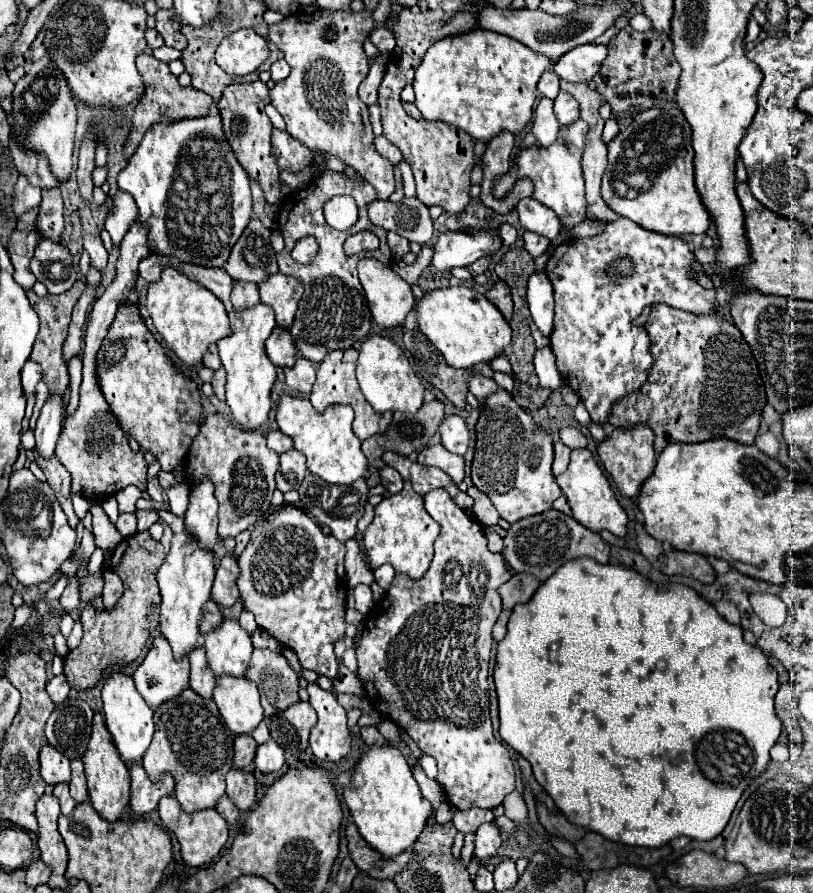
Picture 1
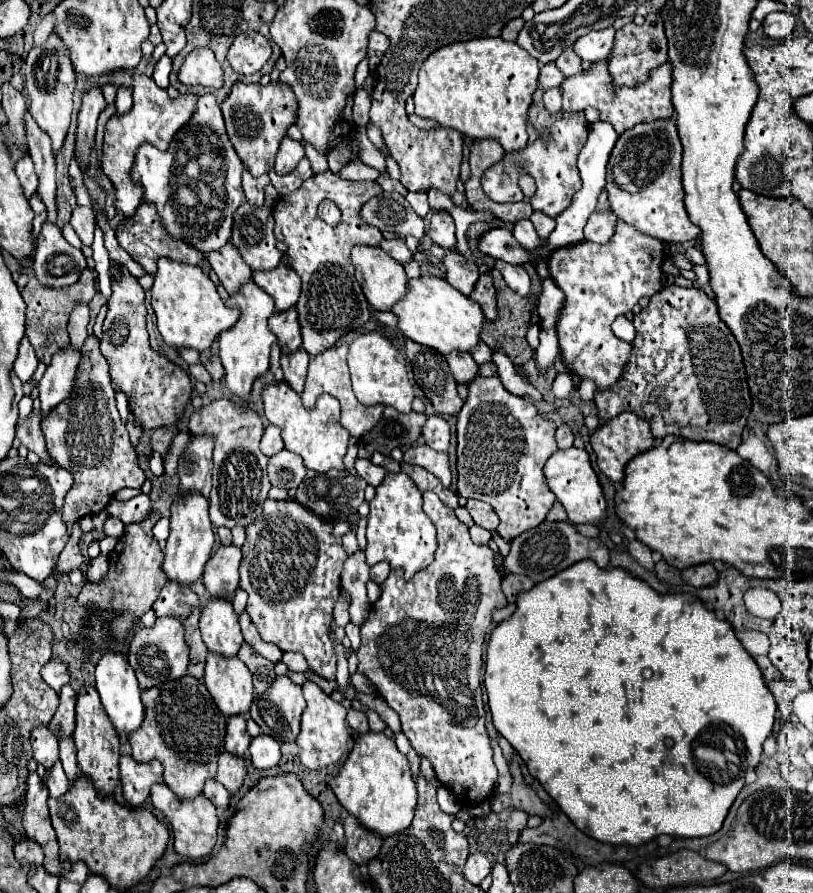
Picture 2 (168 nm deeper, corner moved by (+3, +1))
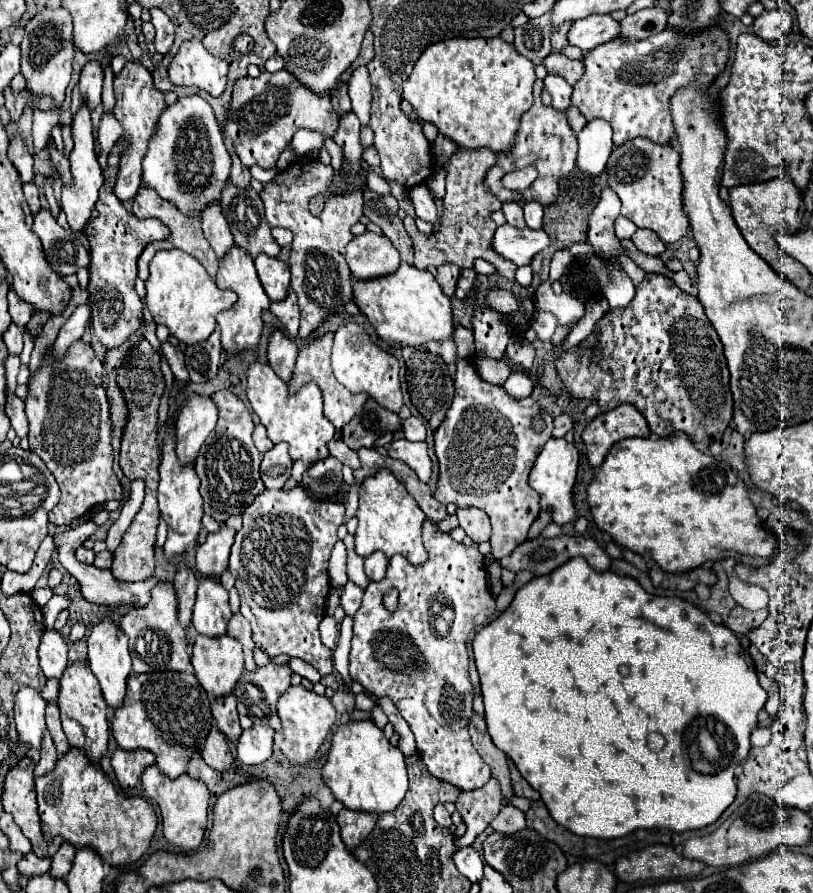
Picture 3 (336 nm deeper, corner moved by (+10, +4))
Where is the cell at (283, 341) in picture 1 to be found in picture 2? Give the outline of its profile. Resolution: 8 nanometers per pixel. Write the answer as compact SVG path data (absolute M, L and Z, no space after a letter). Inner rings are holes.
M289 308L285 312L275 312L269 318L269 328L279 340L279 346L287 346L289 350L301 348L301 326L297 322L297 308Z

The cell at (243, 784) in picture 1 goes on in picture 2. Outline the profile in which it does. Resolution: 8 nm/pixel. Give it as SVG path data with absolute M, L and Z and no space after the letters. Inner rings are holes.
M223 752L219 762L217 762L217 780L231 792L235 794L243 780L247 776L247 770L245 770L245 762L241 756L235 756L235 754L229 754L229 752Z

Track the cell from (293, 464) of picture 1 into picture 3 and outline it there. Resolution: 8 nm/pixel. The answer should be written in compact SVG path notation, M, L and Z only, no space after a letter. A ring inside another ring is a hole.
M278 443L272 449L268 449L260 465L260 477L264 481L264 487L282 489L282 485L290 479L292 463L294 461L288 455L288 443Z

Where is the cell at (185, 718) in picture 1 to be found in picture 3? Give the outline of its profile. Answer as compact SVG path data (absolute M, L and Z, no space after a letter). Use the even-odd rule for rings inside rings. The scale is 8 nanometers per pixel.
M146 673L128 677L128 693L124 707L114 711L112 735L120 749L136 751L148 749L156 755L156 765L160 773L170 779L178 779L188 771L188 763L194 753L206 743L212 729L212 701L208 693L200 687L196 675L192 673Z

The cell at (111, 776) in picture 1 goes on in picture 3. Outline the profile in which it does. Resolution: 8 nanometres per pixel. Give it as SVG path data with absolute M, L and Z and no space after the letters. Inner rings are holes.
M78 661L78 663L66 667L64 675L60 677L58 707L60 707L62 727L70 741L70 747L82 749L90 761L98 763L108 751L108 739L110 739L108 707L106 707L106 703L102 703L102 693L98 691L98 681L94 679L94 675L90 675L90 667L86 667L86 663Z

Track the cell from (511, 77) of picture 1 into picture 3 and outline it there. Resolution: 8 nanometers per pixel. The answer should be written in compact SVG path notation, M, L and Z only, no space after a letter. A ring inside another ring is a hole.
M446 39L428 47L404 83L404 99L420 119L432 121L438 131L460 147L488 147L506 153L516 141L520 117L532 105L534 65L512 43L494 39Z

